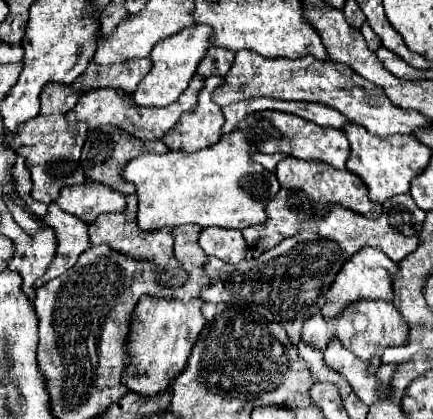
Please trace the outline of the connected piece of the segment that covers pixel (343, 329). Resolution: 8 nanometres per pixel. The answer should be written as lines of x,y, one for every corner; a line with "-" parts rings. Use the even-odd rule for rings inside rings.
360,300
356,304
350,304
340,316
332,320
324,320
324,316
318,312
304,324
302,342
320,352
324,352
328,342
334,338
340,340
342,346
354,352
360,360
372,360
372,356
380,356
386,348
408,344
408,322
400,318
400,312
396,312
396,306
390,302

